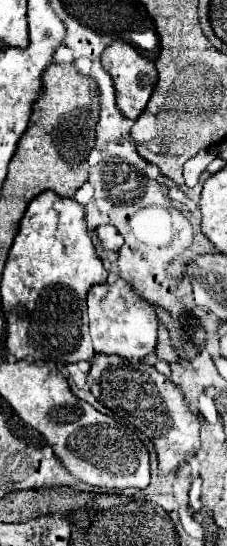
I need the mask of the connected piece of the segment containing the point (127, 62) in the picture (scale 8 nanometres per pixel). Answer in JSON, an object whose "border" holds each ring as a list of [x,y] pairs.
{"border":[[[116,39],[102,51],[102,67],[106,69],[106,73],[110,73],[110,77],[114,81],[116,105],[118,105],[120,113],[128,119],[138,119],[138,115],[144,111],[144,107],[154,91],[154,85],[158,81],[158,71],[154,67],[154,63],[144,59],[130,43]]]}

